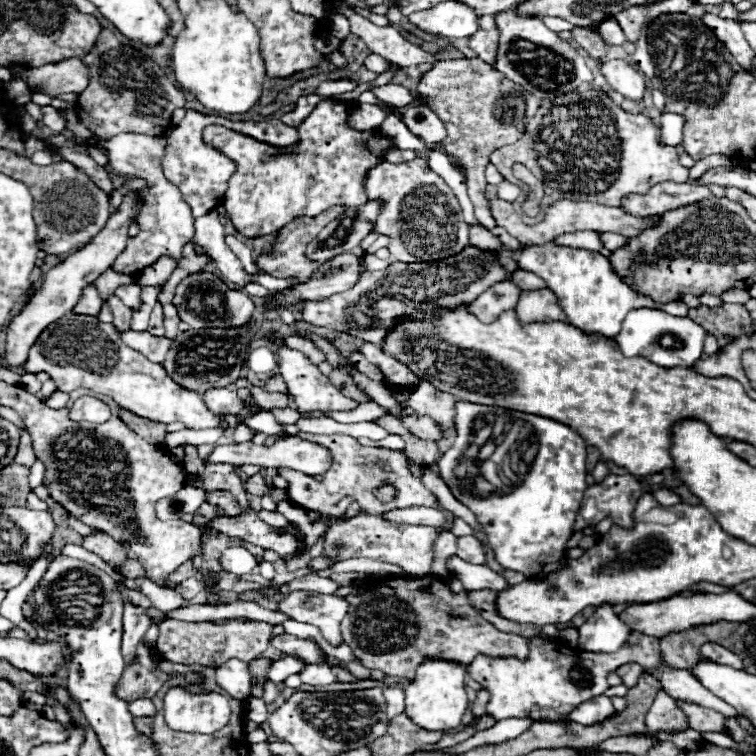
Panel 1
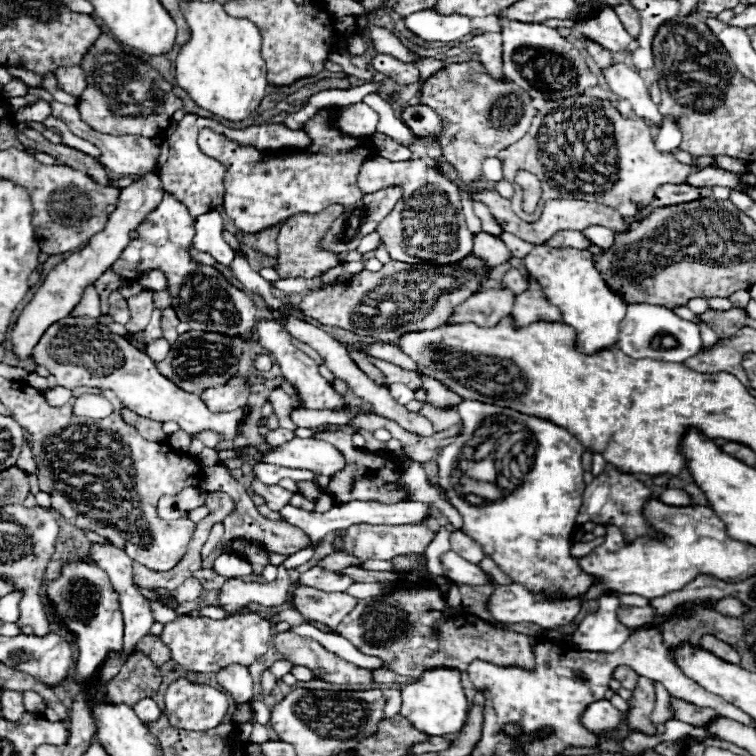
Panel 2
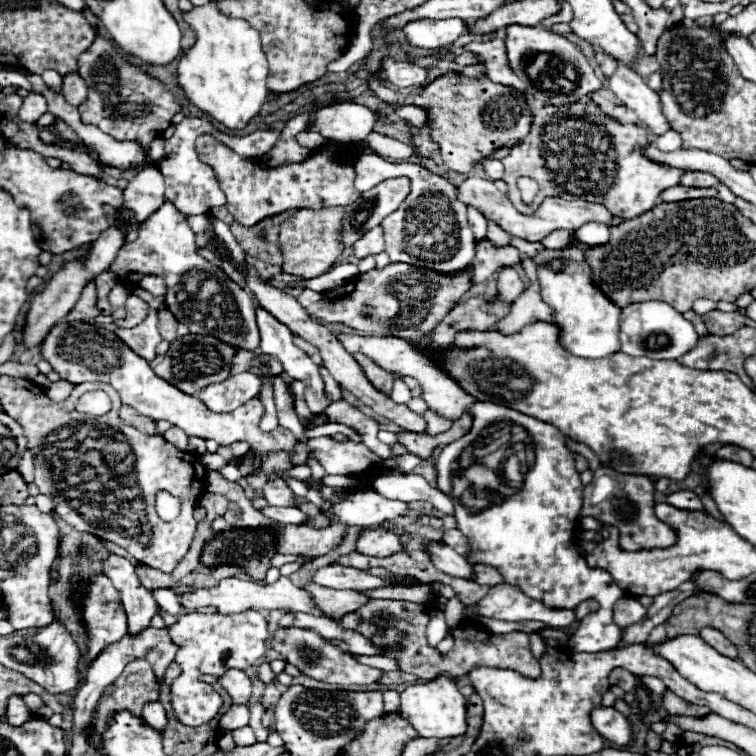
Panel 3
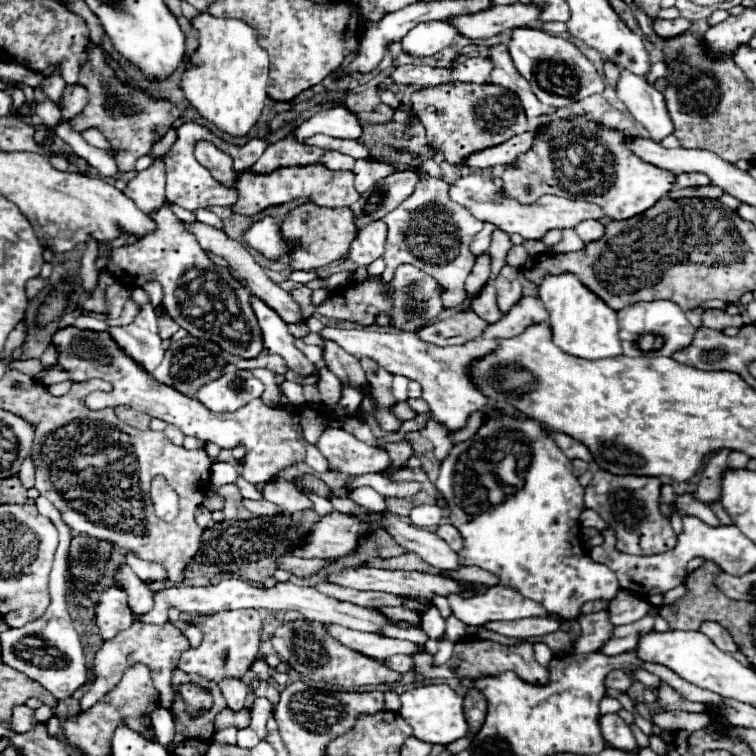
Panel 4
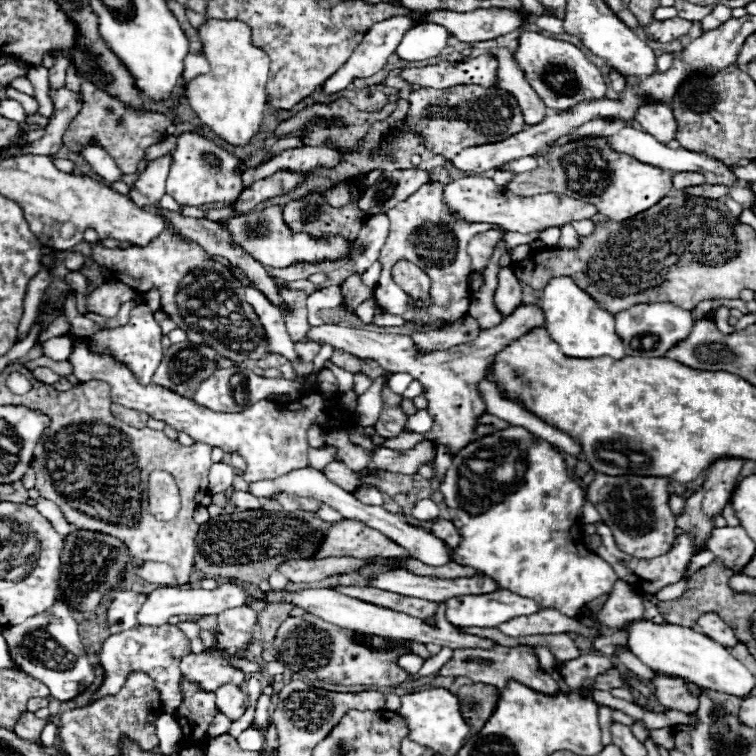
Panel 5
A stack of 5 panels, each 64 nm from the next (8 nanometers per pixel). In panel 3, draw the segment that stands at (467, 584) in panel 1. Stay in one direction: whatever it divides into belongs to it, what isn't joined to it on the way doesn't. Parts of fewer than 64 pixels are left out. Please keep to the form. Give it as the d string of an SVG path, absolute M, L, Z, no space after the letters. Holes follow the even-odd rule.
M426 542L424 552L430 548L430 560L432 564L440 570L446 572L452 578L462 578L462 580L474 580L474 566L466 562L458 552L454 552L450 546L444 546L442 542Z

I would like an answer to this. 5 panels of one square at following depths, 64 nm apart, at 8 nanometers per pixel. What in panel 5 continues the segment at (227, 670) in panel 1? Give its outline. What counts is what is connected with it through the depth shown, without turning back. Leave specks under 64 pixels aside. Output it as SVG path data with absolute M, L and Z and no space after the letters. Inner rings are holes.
M226 684L216 690L216 704L218 704L218 710L234 722L246 710L246 694L242 692L240 686Z

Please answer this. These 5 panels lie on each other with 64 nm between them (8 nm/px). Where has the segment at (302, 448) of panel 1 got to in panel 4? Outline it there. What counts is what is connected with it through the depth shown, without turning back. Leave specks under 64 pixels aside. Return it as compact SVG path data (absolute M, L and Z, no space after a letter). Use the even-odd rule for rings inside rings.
M328 428L316 442L316 448L328 460L330 472L340 472L350 476L372 474L372 472L382 472L390 464L386 450L372 448L356 440L352 434L344 432L342 428Z

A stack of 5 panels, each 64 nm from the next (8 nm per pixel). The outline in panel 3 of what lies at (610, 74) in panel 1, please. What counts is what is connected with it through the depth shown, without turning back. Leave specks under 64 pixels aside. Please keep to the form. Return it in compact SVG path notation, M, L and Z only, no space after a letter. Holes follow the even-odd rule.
M618 66L614 74L608 78L610 90L618 96L618 100L634 110L640 122L656 136L670 128L670 122L664 118L660 110L660 96L648 88L644 78L640 78L628 66Z

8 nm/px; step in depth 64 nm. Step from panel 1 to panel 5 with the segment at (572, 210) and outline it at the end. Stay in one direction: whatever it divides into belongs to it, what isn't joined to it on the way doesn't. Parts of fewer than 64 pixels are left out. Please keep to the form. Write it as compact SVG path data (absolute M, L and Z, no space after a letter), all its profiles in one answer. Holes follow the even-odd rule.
M466 176L446 184L444 200L450 204L454 212L458 212L468 222L488 222L500 226L506 232L520 232L520 234L544 232L546 228L554 228L554 226L560 228L564 224L572 224L574 220L584 220L598 214L596 206L562 194L548 192L532 198L520 198L510 192L508 196L508 190L504 186L498 186L484 176Z

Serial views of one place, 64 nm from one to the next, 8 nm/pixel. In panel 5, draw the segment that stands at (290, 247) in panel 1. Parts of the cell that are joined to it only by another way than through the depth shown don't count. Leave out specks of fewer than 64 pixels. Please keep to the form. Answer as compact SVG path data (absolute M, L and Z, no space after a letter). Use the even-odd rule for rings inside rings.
M354 188L354 200L346 206L340 206L340 208L332 208L328 206L320 194L310 194L302 200L292 200L286 204L286 210L284 210L284 222L290 230L294 230L294 234L310 234L312 238L332 238L332 236L342 236L346 240L354 240L358 236L358 230L362 228L364 220L358 212L358 198L360 198L360 192L358 188Z

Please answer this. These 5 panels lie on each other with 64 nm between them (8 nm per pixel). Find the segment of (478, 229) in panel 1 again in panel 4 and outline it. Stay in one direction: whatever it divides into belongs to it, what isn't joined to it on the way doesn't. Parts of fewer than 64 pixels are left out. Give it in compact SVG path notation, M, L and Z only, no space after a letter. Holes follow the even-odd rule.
M512 246L510 250L508 250L508 254L506 254L506 264L510 264L510 266L522 266L524 264L524 260L528 258L528 254L526 254L526 250L524 248L520 248L520 246ZM482 252L476 258L476 264L474 264L474 270L470 272L470 278L466 280L466 292L468 294L476 292L478 288L482 288L486 284L488 278L490 278L490 254Z

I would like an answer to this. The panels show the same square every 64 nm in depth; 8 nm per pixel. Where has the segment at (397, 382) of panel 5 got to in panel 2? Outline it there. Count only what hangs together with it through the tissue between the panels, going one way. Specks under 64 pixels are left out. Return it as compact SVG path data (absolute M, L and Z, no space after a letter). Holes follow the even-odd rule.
M392 384L390 386L390 392L392 392L392 398L398 402L398 404L408 404L414 400L414 392L410 388L406 388L404 384Z

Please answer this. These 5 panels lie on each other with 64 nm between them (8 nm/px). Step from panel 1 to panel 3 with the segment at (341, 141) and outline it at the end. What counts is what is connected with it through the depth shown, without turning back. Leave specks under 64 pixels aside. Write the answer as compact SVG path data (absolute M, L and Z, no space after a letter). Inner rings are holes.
M208 134L198 136L196 152L202 162L210 164L216 170L216 178L228 198L226 210L242 226L256 226L264 218L282 214L286 210L348 206L360 198L360 192L354 188L354 158L358 156L358 150L354 150L350 144L342 144L330 138L326 138L326 142L316 148L308 160L274 168L264 168L258 160L248 160L234 154L234 150L228 150L228 146L220 144Z

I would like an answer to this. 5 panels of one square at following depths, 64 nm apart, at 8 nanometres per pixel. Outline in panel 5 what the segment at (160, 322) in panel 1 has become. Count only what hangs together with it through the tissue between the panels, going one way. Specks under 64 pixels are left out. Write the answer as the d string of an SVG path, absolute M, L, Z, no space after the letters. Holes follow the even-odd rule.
M140 304L132 310L132 316L130 316L130 322L122 328L110 328L110 330L102 330L102 332L96 332L92 336L98 346L102 346L106 352L110 352L116 360L128 364L128 368L134 372L134 376L140 380L140 382L146 382L150 384L152 382L152 374L156 372L162 356L164 356L164 348L160 344L162 340L162 332L160 332L160 326L156 324L154 320L154 312L150 310L148 304Z

